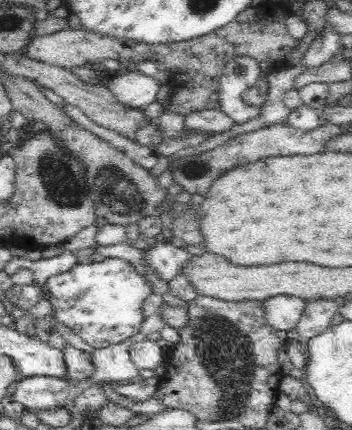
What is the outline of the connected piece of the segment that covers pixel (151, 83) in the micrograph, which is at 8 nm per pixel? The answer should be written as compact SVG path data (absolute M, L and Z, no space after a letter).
M132 70L117 77L110 77L105 85L120 104L138 110L143 110L156 101L156 94L161 86L153 77Z

